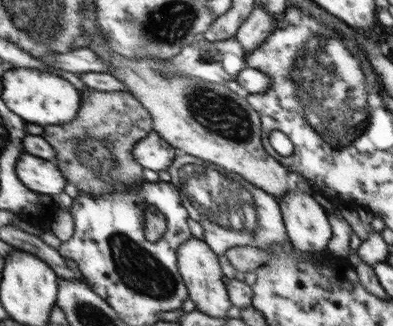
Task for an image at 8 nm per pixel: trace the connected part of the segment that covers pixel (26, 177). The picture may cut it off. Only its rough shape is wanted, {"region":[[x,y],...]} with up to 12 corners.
{"region":[[22,154],[16,175],[29,190],[65,192],[66,179],[52,162]]}

